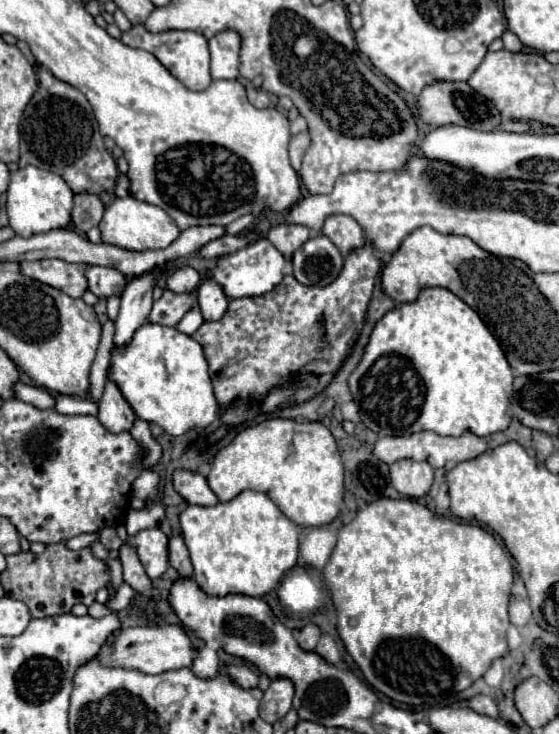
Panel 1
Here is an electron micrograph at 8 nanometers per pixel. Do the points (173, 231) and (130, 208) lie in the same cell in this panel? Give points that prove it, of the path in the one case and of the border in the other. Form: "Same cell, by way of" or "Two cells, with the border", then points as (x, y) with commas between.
Same cell, by way of (163, 235)

